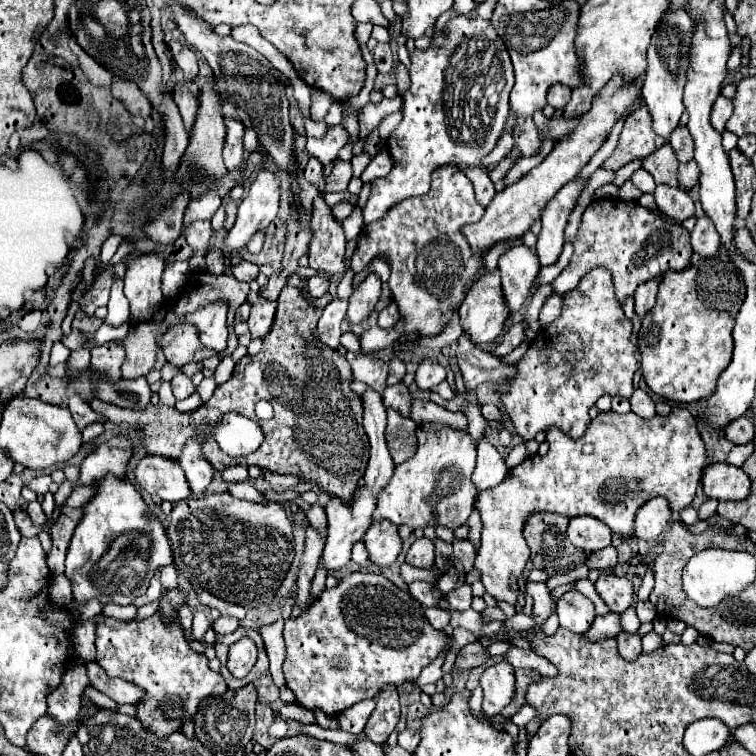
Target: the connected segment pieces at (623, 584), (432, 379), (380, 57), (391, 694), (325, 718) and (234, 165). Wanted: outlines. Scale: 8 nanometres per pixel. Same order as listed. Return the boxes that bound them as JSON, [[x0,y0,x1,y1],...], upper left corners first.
[[595,575,633,613],[415,359,447,391],[373,43,393,73],[365,687,399,745],[312,709,339,729],[223,119,245,173]]

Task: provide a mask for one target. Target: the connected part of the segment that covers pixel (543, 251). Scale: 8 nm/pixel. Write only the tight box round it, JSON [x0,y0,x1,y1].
[537,179,587,265]

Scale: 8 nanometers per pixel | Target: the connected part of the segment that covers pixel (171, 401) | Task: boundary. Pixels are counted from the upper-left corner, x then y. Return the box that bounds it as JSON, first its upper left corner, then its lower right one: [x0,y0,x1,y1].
[158,382,177,407]

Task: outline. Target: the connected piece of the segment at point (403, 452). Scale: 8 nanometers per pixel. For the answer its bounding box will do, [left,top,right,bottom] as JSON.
[387,411,417,459]

